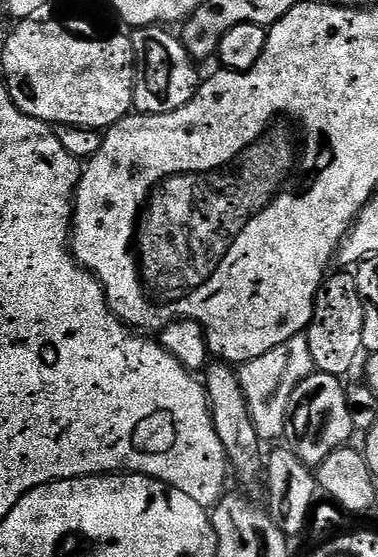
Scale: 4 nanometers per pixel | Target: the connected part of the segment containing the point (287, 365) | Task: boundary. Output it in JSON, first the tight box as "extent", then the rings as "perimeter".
{"extent":[237,335,316,442],"perimeter":[[[306,335],[294,336],[289,338],[289,342],[281,342],[281,346],[273,346],[269,354],[261,354],[261,358],[253,358],[238,365],[237,371],[245,402],[249,406],[249,414],[253,418],[253,426],[257,426],[259,439],[264,442],[282,441],[289,398],[293,398],[293,390],[297,390],[297,386],[301,386],[301,382],[305,382],[305,378],[309,378],[311,373],[316,371],[313,354],[309,354]]]}

